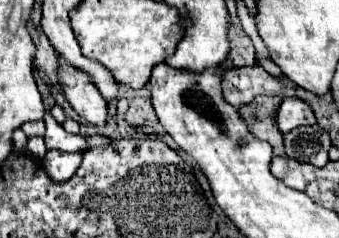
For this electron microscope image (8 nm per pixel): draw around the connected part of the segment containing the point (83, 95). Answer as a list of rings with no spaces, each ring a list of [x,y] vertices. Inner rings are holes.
[[[60,60],[58,78],[60,78],[60,84],[64,86],[64,94],[68,102],[78,112],[78,116],[82,116],[96,128],[106,128],[108,104],[104,102],[96,86],[92,86],[88,76],[84,76],[82,72],[76,72],[76,68],[66,64],[66,60]]]

